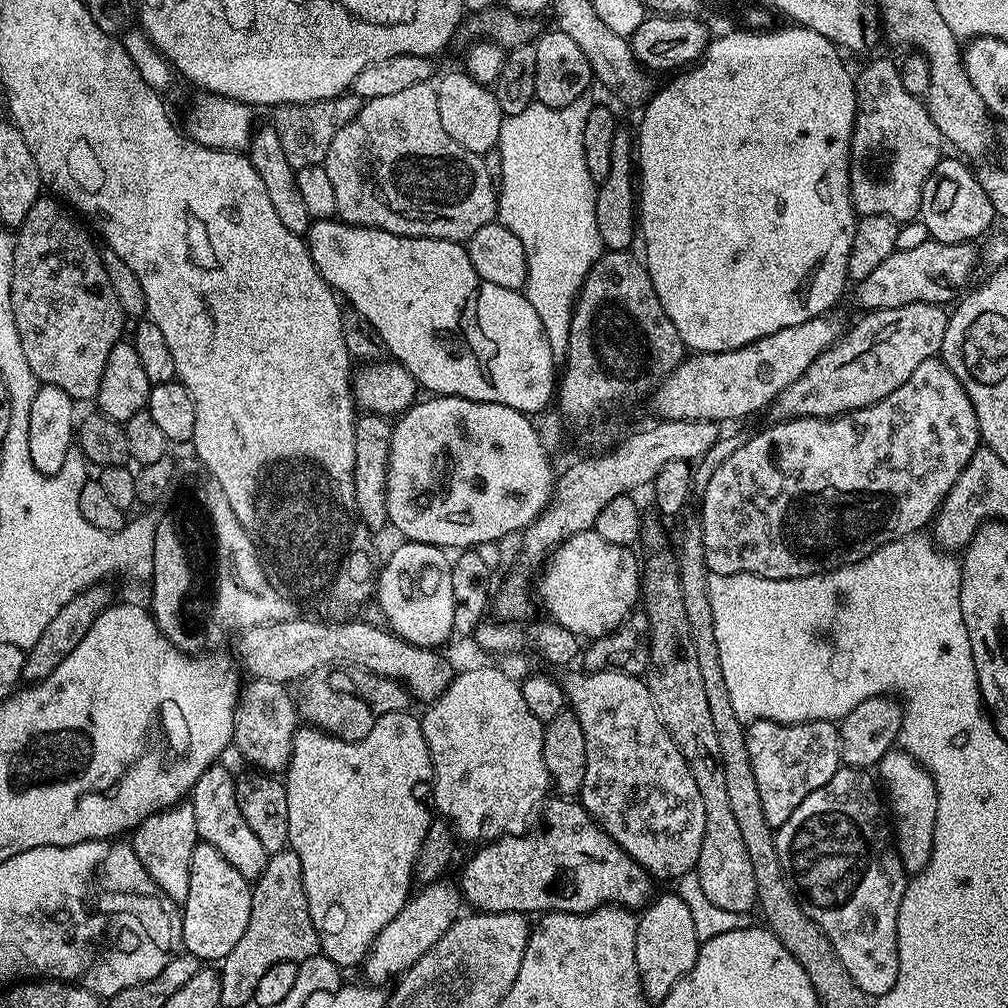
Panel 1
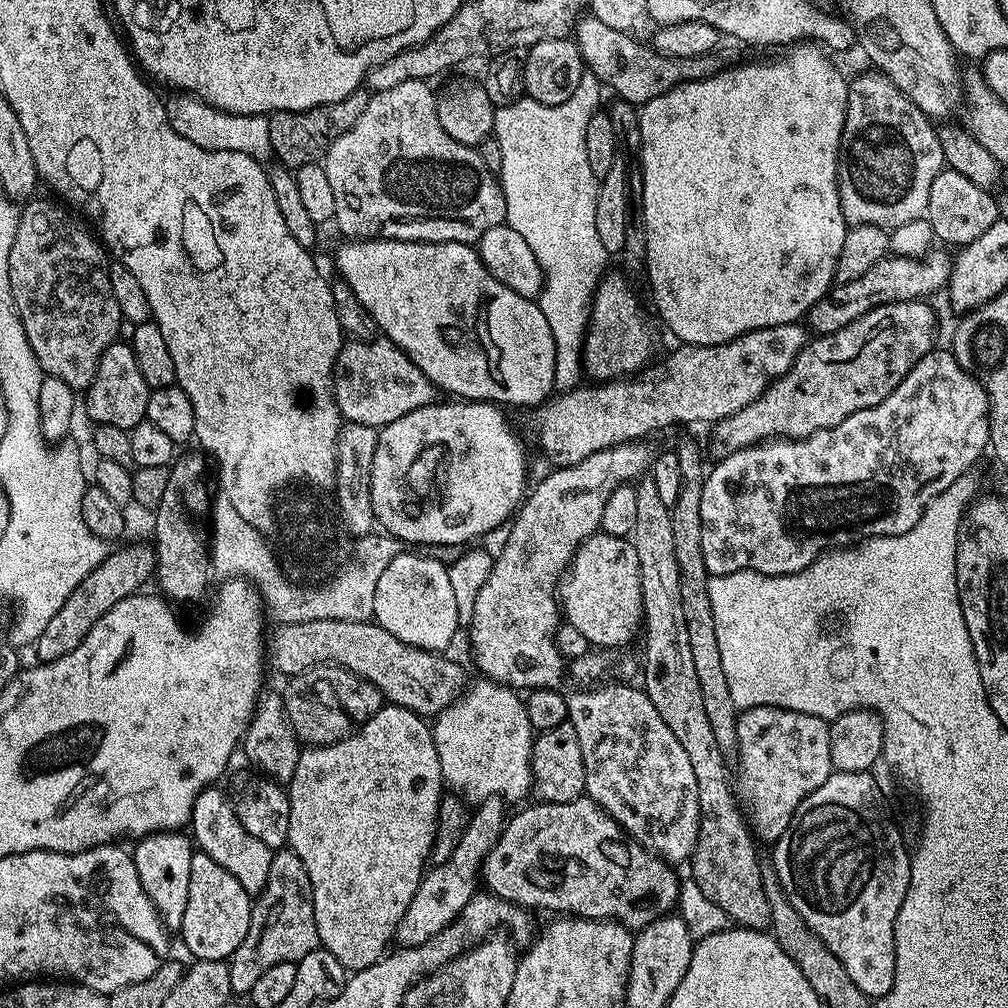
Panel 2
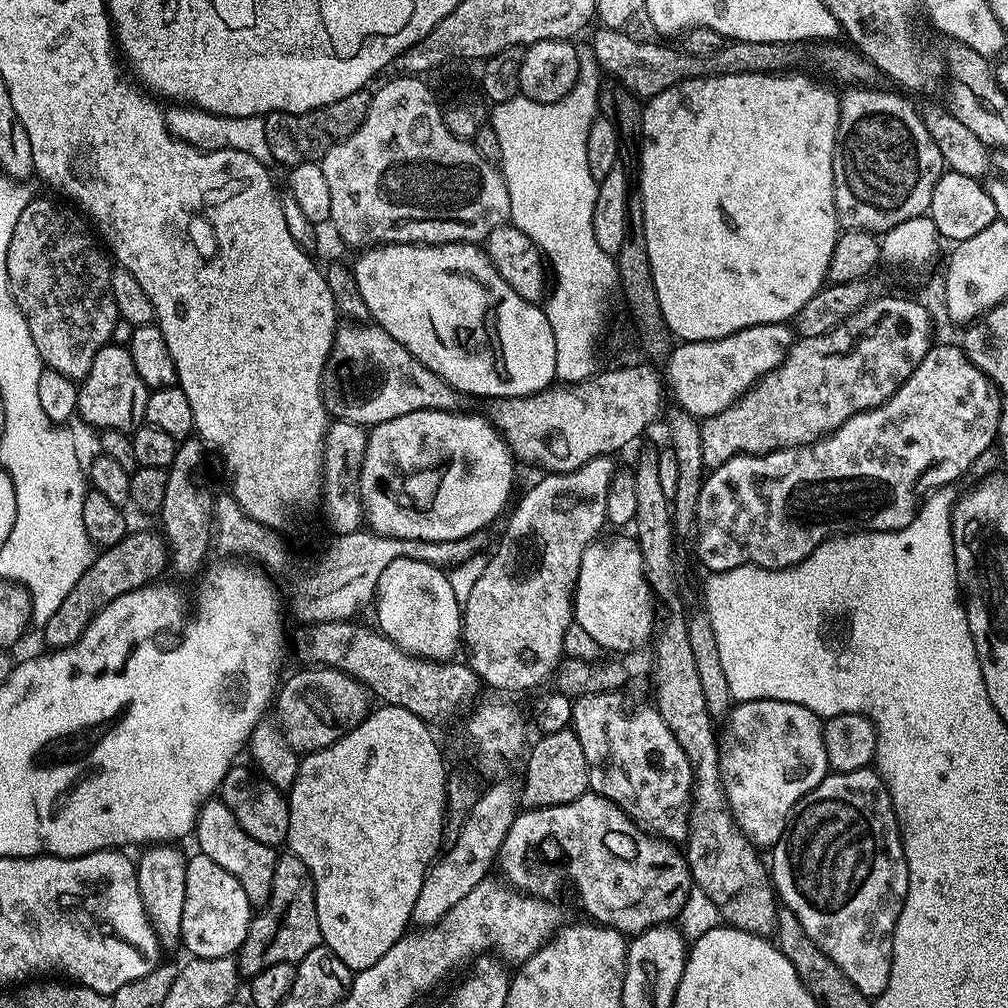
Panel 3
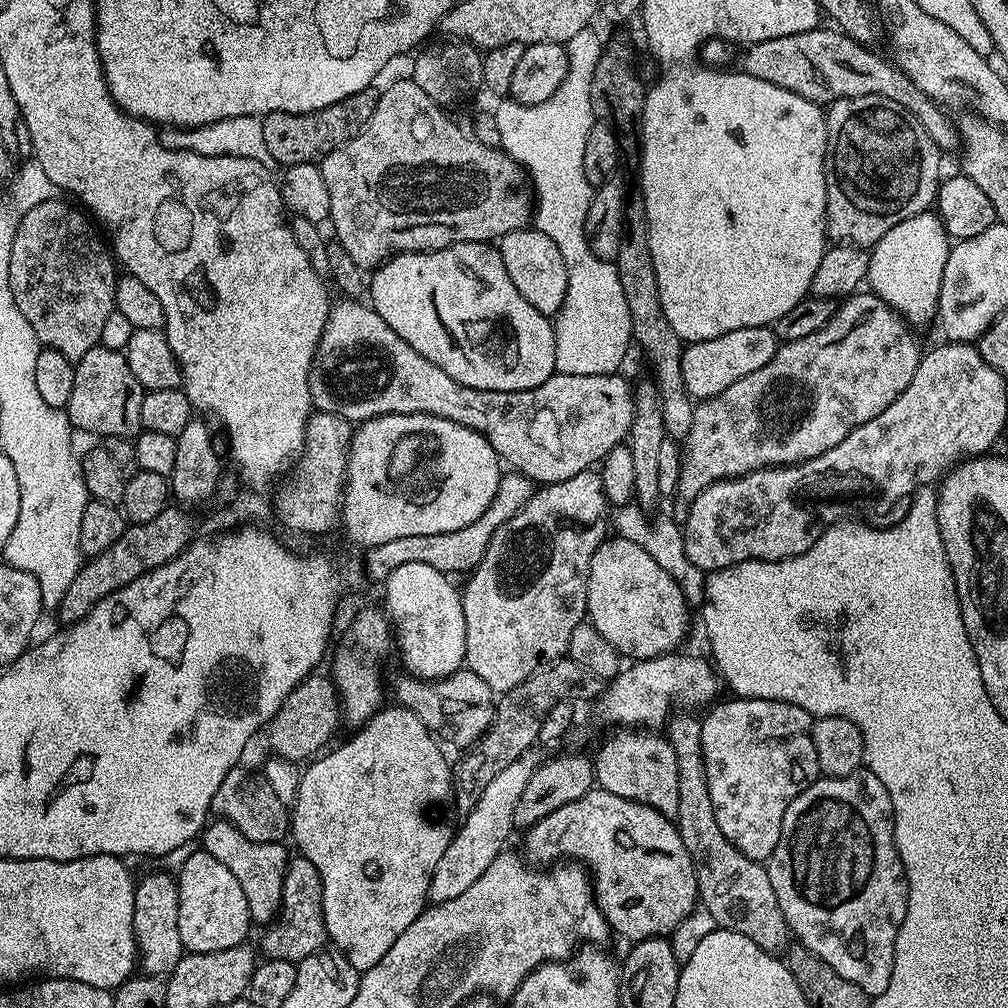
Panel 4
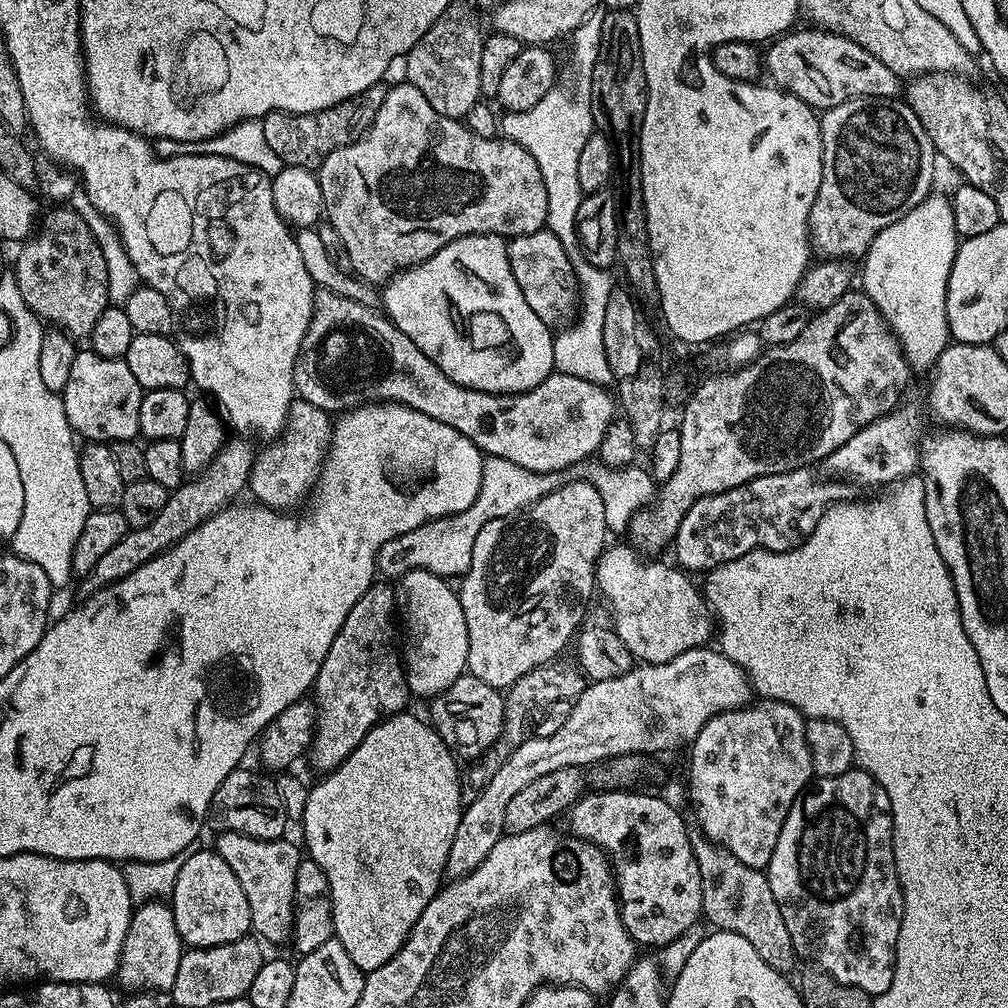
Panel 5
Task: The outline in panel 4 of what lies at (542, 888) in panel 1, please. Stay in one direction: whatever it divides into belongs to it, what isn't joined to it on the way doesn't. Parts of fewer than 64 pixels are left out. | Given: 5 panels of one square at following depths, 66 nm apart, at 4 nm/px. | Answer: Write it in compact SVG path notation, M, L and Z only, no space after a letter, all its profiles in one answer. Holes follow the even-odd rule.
M594 786L586 794L582 794L578 802L566 802L566 806L554 810L554 814L546 814L542 822L527 829L523 836L523 855L533 865L548 866L561 858L571 858L588 869L596 903L608 919L609 929L615 935L617 932L618 935L625 936L628 942L648 940L651 936L667 937L678 926L678 922L682 922L682 918L686 918L686 914L697 907L696 871L686 850L686 842L682 842L675 823L650 806Z

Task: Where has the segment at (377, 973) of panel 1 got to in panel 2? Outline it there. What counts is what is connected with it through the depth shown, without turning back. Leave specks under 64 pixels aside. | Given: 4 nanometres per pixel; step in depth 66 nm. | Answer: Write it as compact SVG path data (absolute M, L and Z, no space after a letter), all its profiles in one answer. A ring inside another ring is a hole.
M499 797L481 801L475 807L476 812L471 813L465 832L450 858L441 865L429 867L425 871L406 914L402 914L402 922L398 922L396 927L394 940L397 945L416 948L419 944L433 940L456 920L466 902L470 902L470 898L476 895L478 877L481 875L484 860L495 846L506 823L504 807L505 801Z

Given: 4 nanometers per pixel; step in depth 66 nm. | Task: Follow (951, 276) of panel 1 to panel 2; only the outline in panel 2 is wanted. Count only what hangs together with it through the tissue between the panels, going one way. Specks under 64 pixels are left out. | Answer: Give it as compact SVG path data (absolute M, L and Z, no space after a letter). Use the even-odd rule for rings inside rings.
M929 250L923 256L897 256L889 254L883 256L862 278L854 278L845 284L836 282L828 289L828 293L814 306L810 306L806 317L806 324L816 336L834 334L850 322L862 318L870 310L878 306L886 306L894 302L906 302L907 300L924 300L932 298L936 291L947 289L948 279L952 274L953 257L944 252Z

